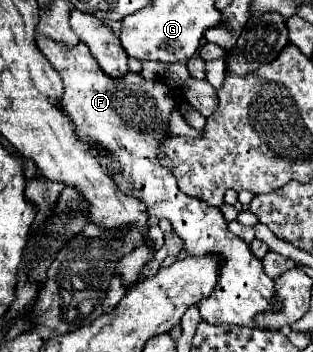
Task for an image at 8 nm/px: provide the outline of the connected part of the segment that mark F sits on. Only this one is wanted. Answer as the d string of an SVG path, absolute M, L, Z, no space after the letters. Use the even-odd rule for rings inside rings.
M36 35L36 45L62 77L64 93L58 99L58 107L76 125L78 137L90 137L110 153L102 155L102 165L110 165L112 161L122 165L120 175L116 177L118 187L126 195L140 199L150 215L168 219L174 233L184 239L184 251L188 255L212 253L222 257L216 293L198 303L202 319L212 325L258 327L256 315L282 309L282 305L274 303L274 281L264 273L260 259L252 257L248 243L228 231L228 223L220 209L202 205L202 201L194 201L194 197L186 197L178 189L170 169L162 169L156 157L158 145L168 137L168 117L174 109L182 107L182 99L164 95L164 81L160 79L148 81L136 73L128 73L122 81L106 77L84 43L68 47L50 37Z

